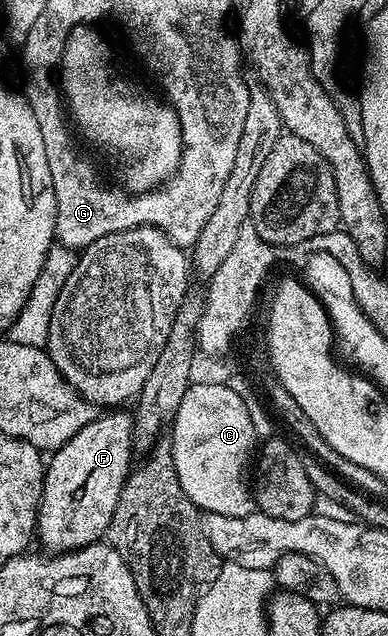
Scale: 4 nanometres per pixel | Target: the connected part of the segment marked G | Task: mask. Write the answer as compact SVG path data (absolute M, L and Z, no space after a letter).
M69 122L56 132L58 147L63 155L59 159L51 158L50 161L50 184L56 197L54 233L61 246L85 249L92 245L92 241L108 233L144 226L161 229L177 247L190 249L194 246L203 223L210 217L220 198L225 178L230 173L236 156L237 145L220 143L222 139L206 139L206 155L182 155L182 163L174 178L167 179L153 191L134 193L128 197L125 190L117 186L109 187L98 180L93 165L78 156L78 151L70 140L71 133Z

